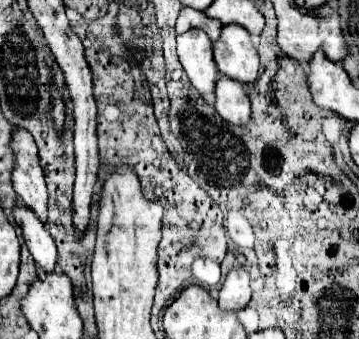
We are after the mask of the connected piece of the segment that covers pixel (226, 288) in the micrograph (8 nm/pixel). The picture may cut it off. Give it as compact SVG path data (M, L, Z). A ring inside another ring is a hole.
M233 269L227 273L221 291L219 291L219 307L239 311L247 307L251 299L251 287L249 287L249 273L245 269Z

